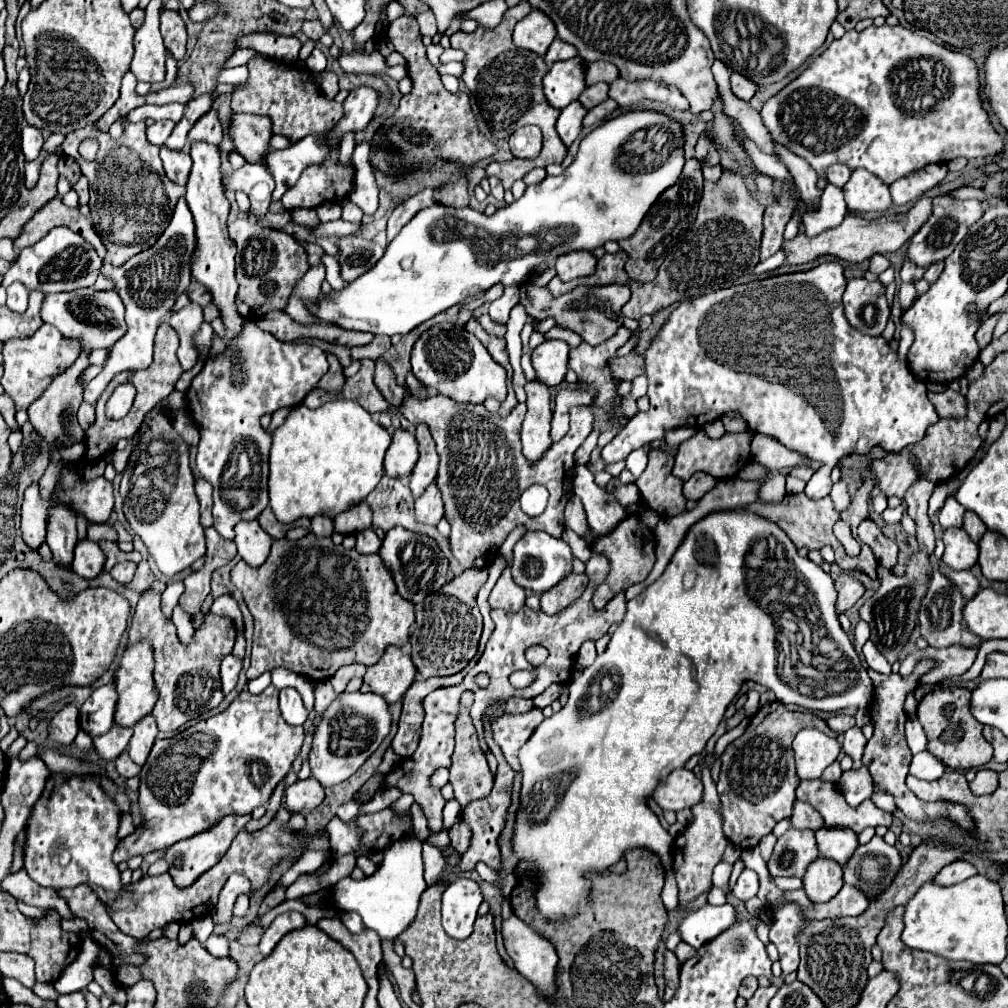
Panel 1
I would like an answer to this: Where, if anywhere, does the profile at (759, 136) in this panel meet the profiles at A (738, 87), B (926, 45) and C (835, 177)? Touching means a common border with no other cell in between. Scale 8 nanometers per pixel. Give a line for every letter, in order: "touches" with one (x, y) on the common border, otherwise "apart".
A: touches (732, 90)
B: touches (765, 127)
C: apart

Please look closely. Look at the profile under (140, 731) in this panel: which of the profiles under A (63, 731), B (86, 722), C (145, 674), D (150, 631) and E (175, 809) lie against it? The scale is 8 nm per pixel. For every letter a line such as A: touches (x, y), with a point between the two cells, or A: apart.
A: apart
B: apart
C: touches (141, 718)
D: touches (155, 721)
E: touches (149, 753)

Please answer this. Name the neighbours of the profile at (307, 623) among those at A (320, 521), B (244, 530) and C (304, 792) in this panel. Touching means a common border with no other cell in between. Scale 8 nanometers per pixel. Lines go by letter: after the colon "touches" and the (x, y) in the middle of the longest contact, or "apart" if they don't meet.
A: touches (319, 536)
B: touches (263, 563)
C: apart

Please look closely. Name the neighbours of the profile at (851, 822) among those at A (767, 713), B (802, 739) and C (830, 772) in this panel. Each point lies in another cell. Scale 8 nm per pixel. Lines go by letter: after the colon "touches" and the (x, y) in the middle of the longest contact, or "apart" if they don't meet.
A: touches (795, 790)
B: touches (810, 779)
C: touches (827, 781)

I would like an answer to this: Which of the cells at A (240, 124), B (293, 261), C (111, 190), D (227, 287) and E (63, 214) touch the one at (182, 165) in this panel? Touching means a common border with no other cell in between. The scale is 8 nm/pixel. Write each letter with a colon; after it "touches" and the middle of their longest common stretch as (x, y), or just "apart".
A: apart
B: apart
C: touches (164, 170)
D: touches (191, 166)
E: apart

